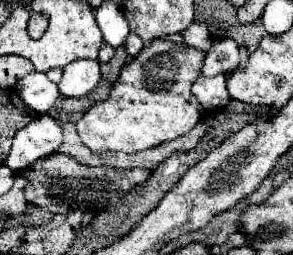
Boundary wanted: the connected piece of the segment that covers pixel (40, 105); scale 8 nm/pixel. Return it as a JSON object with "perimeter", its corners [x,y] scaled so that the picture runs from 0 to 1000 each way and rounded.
{"perimeter":[[[116,282],[116,290],[96,290],[89,306],[75,306],[55,329],[55,353],[61,353],[68,384],[82,392],[82,408],[123,439],[164,439],[205,376],[198,337],[184,322],[171,322],[157,306],[157,290],[137,290],[137,282]]]}

